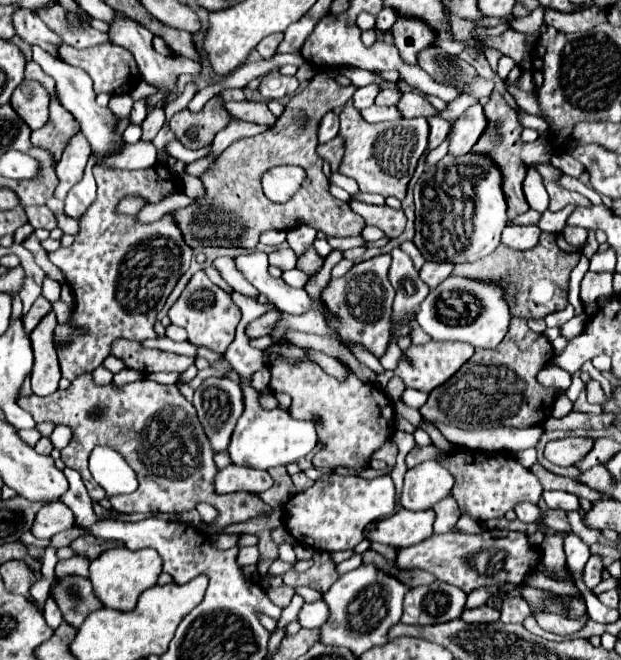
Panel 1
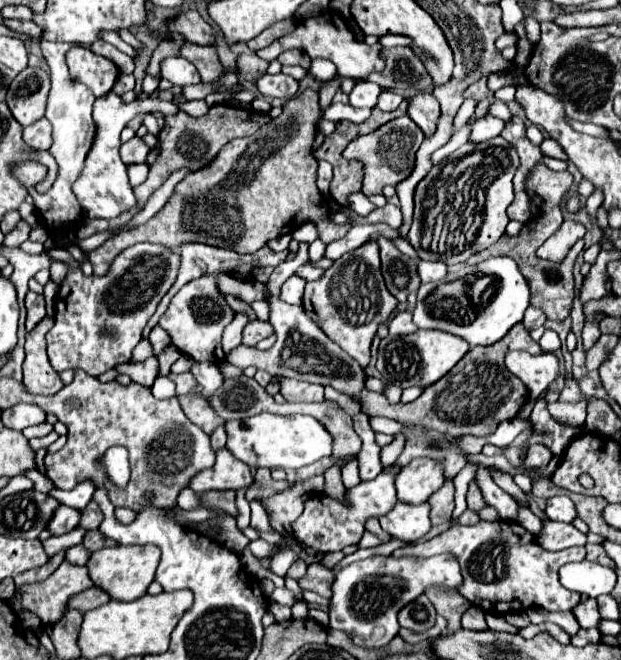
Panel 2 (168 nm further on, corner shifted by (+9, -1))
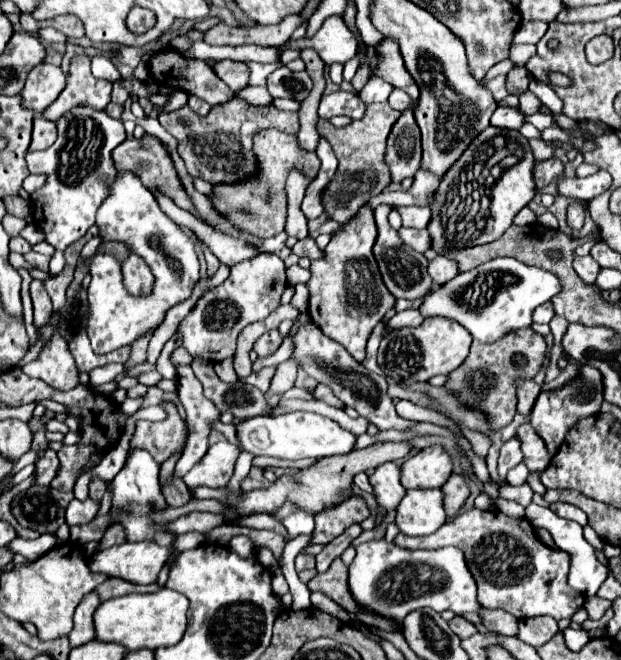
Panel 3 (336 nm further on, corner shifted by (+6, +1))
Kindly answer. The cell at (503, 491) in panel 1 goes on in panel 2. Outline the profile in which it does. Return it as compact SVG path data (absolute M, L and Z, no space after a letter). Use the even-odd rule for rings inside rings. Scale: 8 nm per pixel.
M471 482L471 486L469 486L469 492L467 492L467 506L469 506L473 512L477 512L477 510L481 510L481 508L485 506L485 500L481 498L481 492L477 490L477 484L475 484L475 482Z

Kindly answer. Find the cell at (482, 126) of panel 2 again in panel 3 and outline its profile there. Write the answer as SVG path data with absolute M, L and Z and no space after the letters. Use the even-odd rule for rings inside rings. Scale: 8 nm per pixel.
M496 108L490 118L490 124L496 128L518 130L522 126L522 122L524 122L524 118L516 108Z

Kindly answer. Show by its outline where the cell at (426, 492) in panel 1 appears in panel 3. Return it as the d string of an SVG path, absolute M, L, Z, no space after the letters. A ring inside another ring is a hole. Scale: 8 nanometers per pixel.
M436 444L432 448L420 450L416 456L404 462L400 482L406 490L412 488L430 490L442 488L450 474L452 474L452 458L440 444Z

